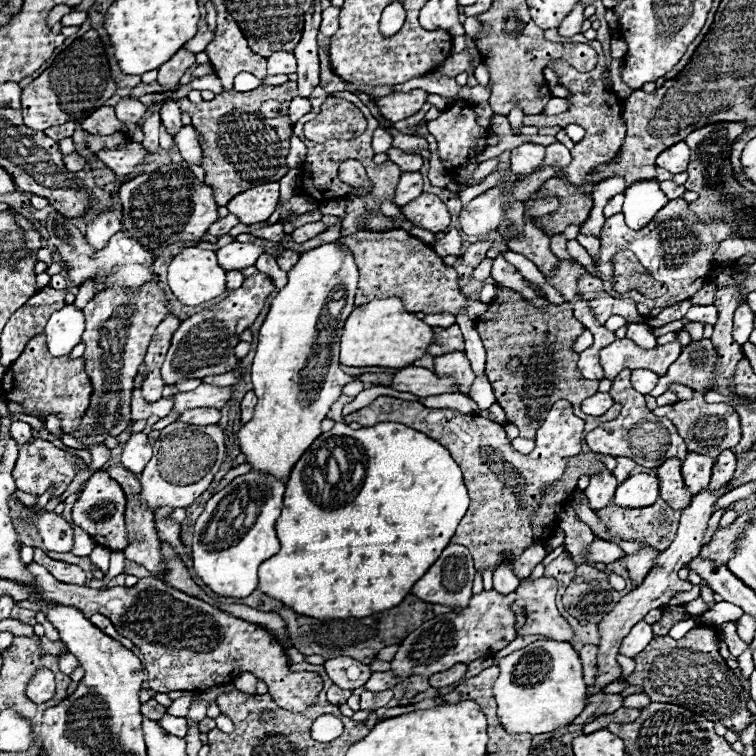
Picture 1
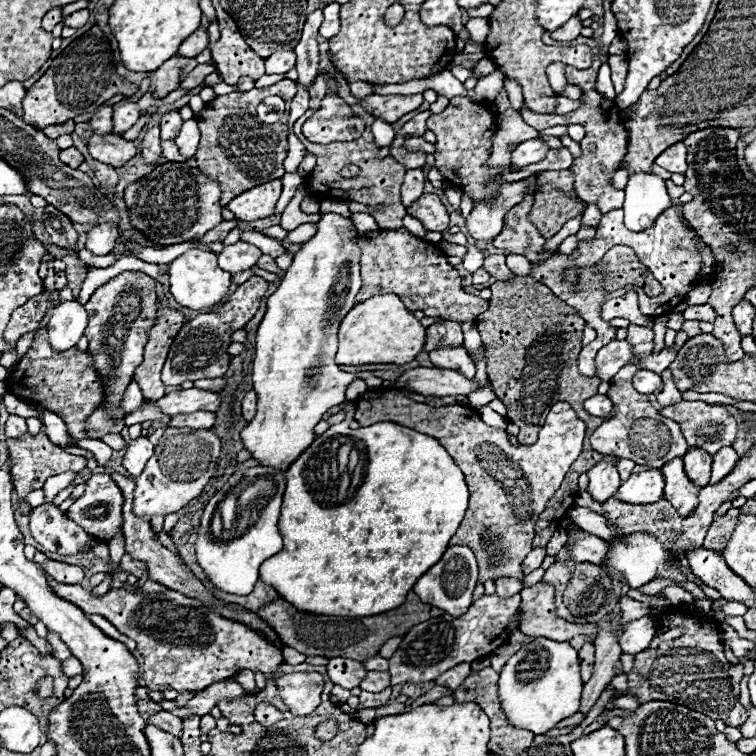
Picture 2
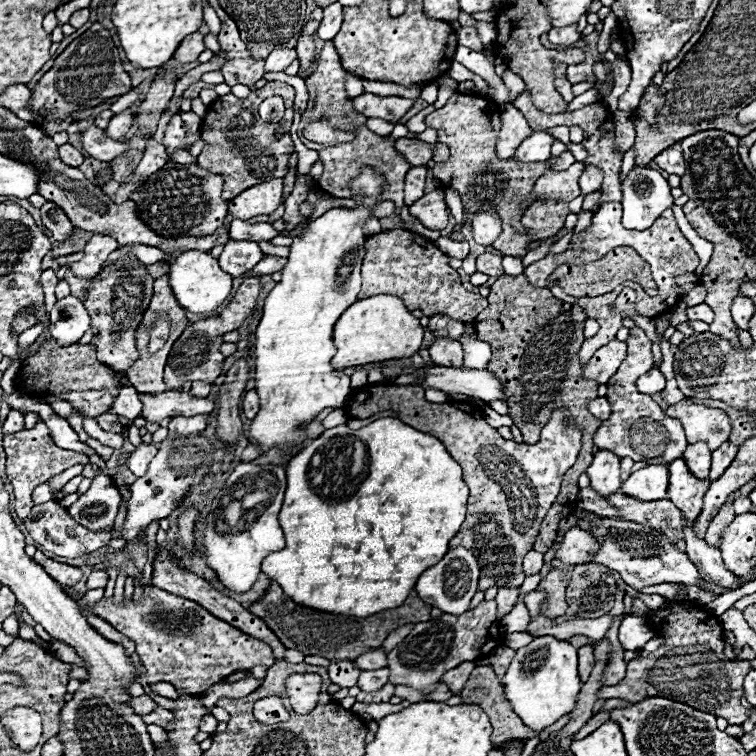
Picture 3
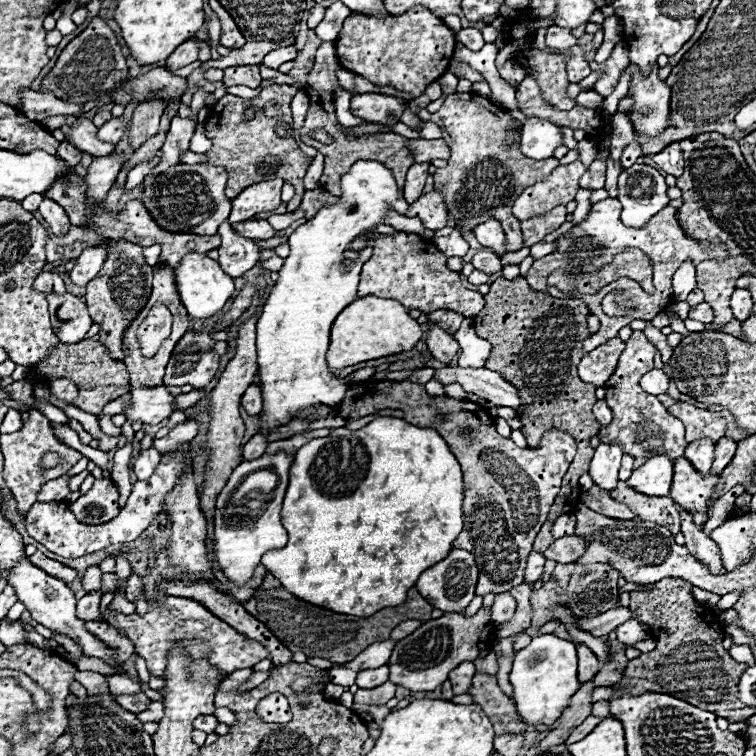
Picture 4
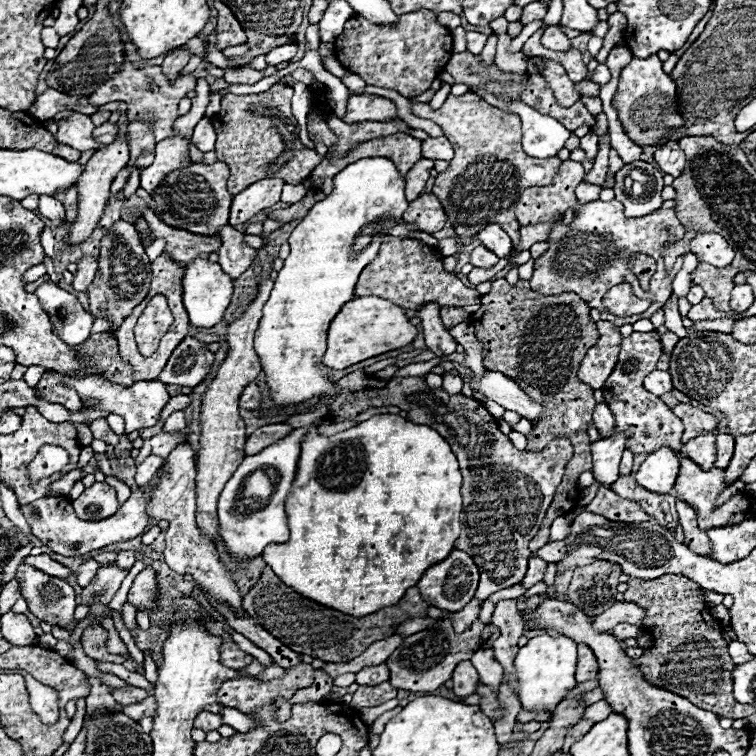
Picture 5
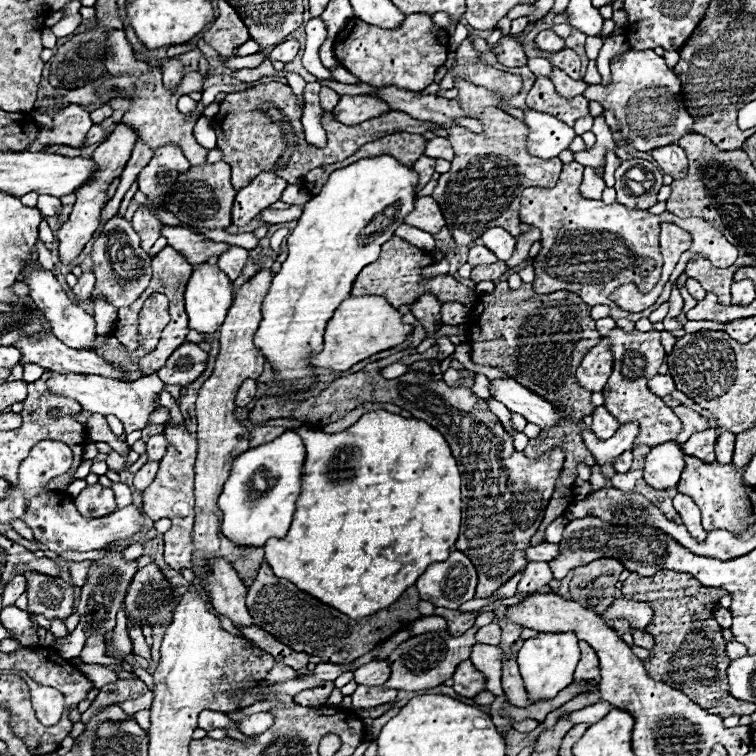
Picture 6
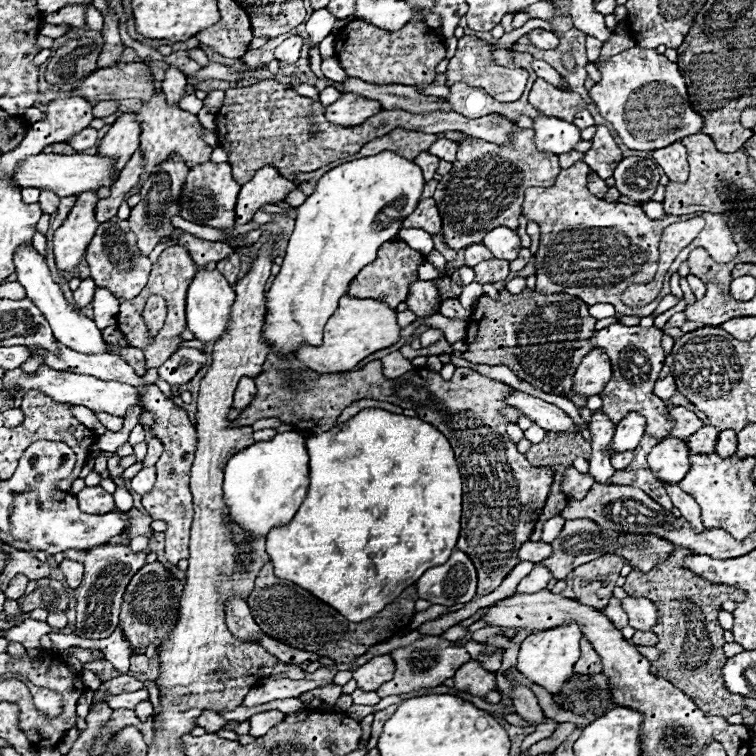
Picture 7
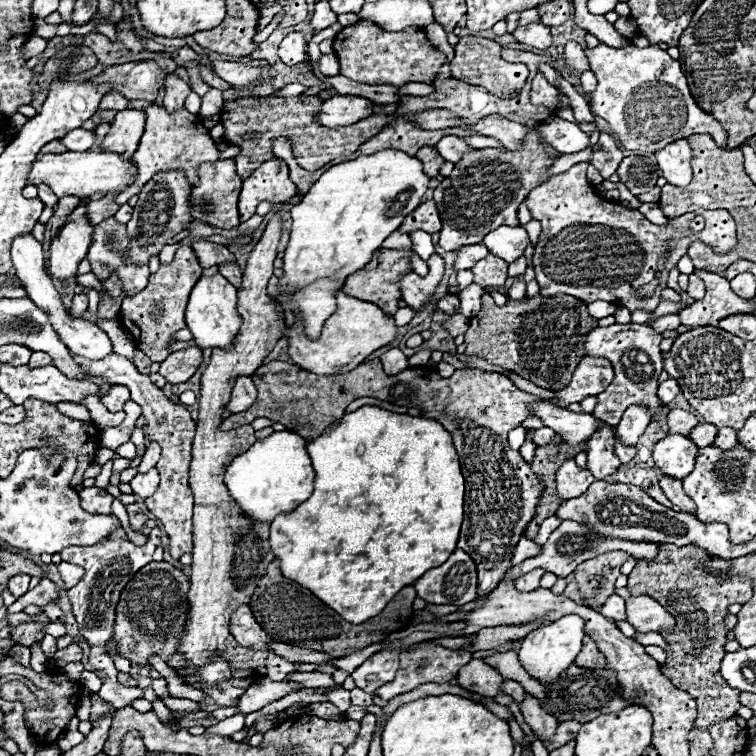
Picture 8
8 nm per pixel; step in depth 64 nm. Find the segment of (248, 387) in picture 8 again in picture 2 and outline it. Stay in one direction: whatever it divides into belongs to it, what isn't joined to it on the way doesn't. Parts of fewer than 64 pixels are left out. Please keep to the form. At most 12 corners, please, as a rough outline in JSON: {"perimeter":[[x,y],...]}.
{"perimeter":[[250,390],[242,400],[244,420],[256,412],[256,394]]}

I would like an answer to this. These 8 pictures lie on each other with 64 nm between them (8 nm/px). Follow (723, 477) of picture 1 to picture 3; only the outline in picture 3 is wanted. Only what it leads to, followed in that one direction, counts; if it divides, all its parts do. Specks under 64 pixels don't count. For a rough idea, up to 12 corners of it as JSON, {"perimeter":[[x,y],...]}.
{"perimeter":[[732,442],[722,444],[712,452],[710,480],[732,464],[738,448]]}

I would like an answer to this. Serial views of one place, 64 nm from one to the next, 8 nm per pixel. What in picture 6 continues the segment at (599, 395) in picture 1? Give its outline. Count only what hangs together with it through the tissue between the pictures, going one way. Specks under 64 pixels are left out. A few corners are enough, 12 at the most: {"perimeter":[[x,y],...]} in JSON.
{"perimeter":[[604,406],[592,414],[592,430],[600,440],[620,426]]}

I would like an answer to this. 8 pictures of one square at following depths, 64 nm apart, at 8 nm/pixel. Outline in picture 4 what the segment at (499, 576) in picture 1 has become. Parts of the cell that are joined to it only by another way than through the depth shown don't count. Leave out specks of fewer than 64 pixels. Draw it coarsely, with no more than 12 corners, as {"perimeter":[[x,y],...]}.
{"perimeter":[[508,592],[496,594],[492,622],[508,622],[516,610],[516,600]]}

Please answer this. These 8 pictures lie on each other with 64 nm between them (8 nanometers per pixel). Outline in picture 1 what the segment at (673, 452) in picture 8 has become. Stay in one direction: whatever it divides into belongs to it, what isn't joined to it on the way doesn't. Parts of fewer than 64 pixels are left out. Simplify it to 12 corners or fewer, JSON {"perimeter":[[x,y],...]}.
{"perimeter":[[654,474],[626,478],[614,496],[622,508],[658,500]]}

